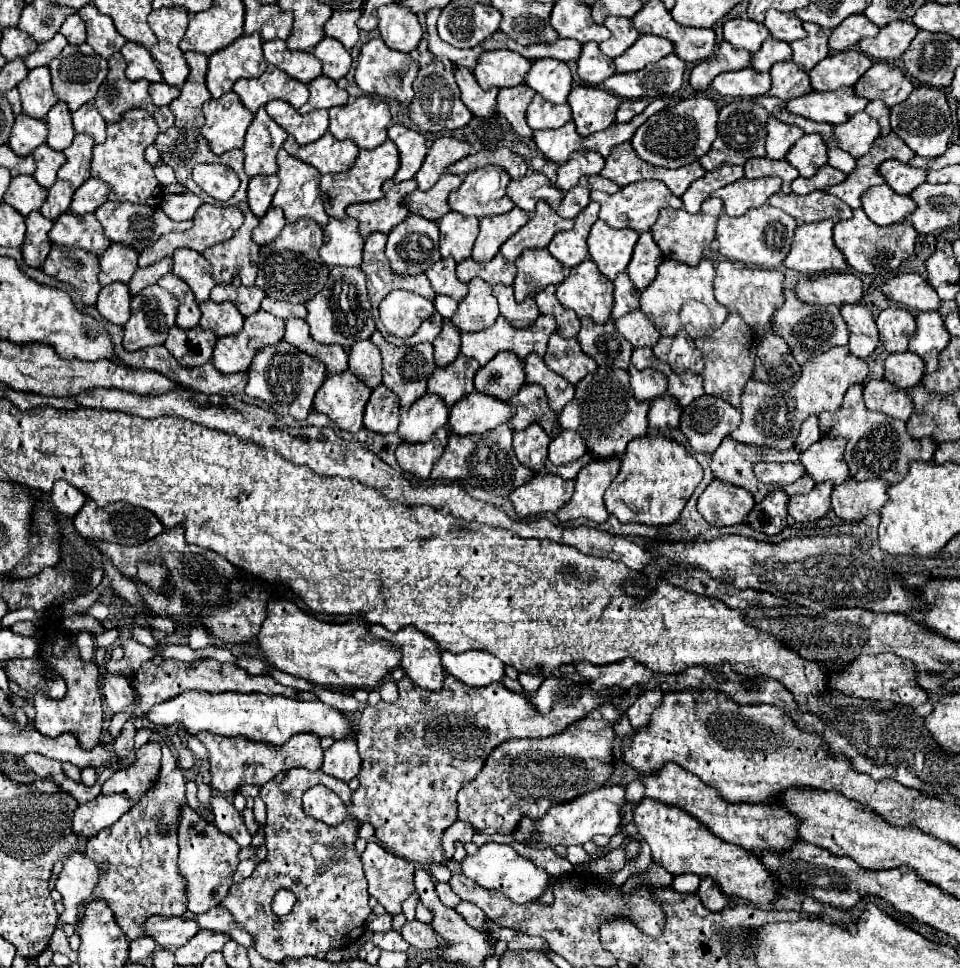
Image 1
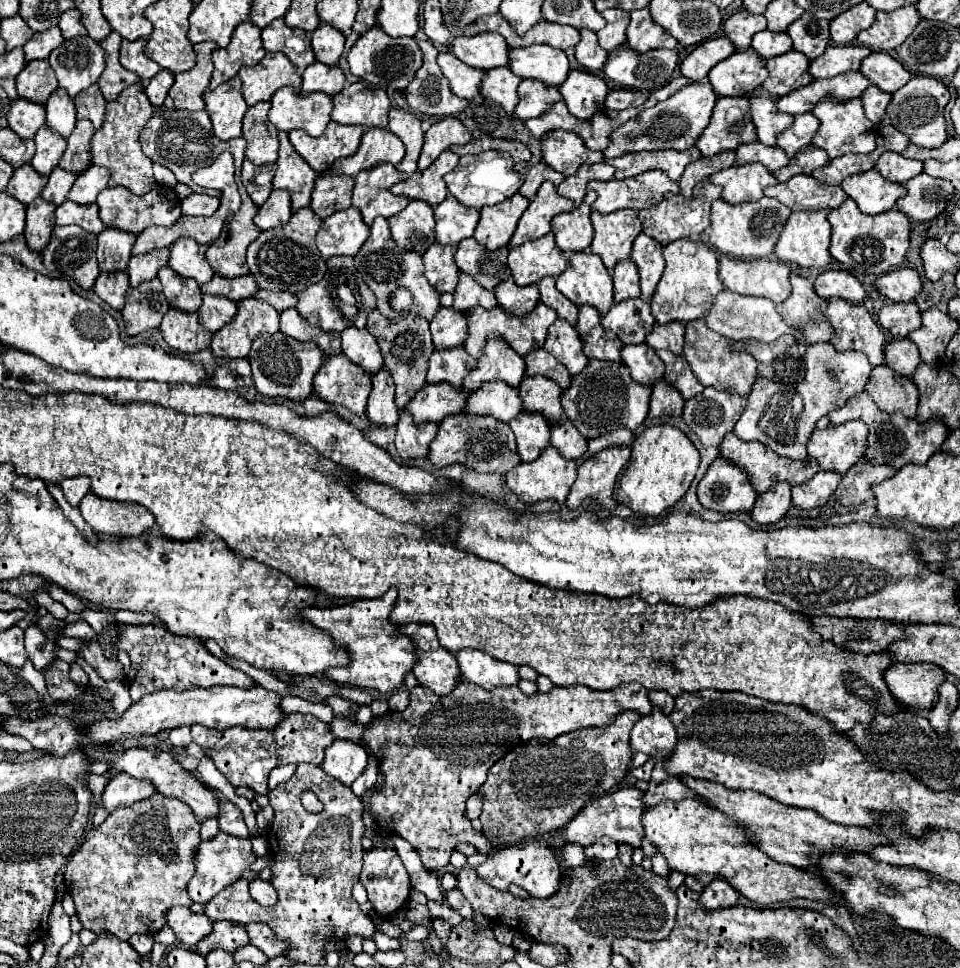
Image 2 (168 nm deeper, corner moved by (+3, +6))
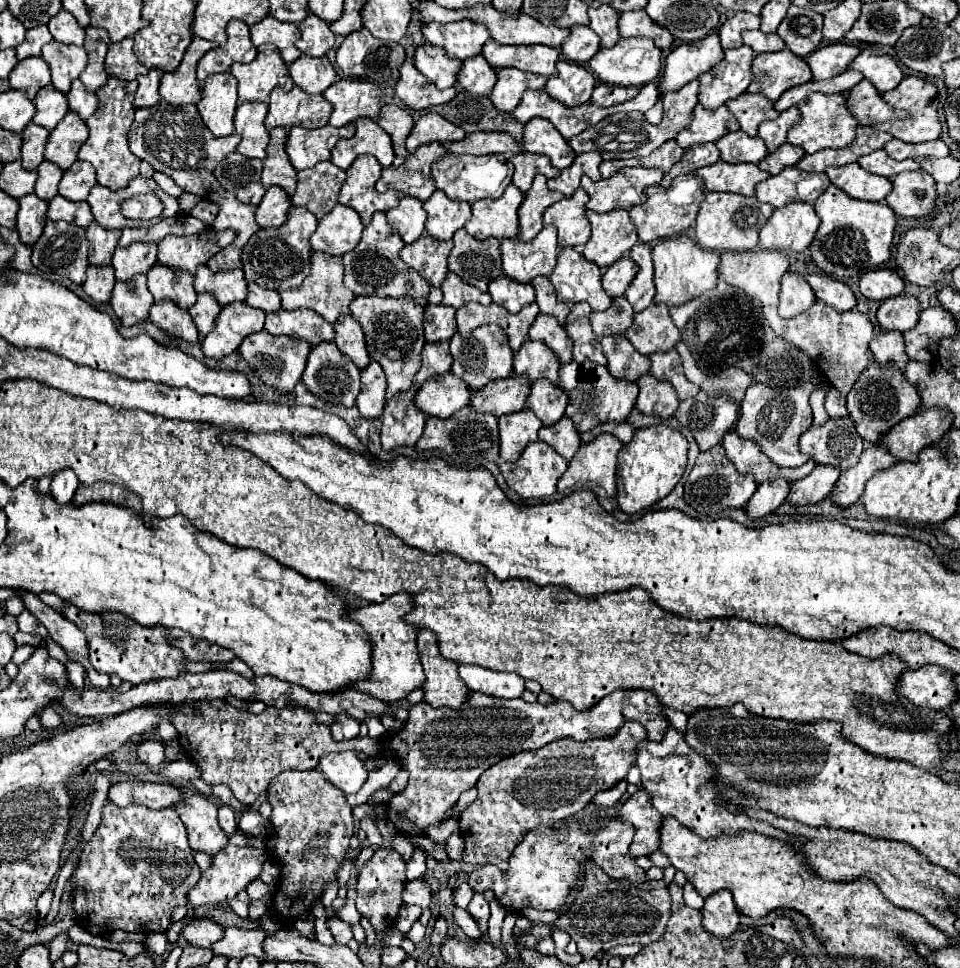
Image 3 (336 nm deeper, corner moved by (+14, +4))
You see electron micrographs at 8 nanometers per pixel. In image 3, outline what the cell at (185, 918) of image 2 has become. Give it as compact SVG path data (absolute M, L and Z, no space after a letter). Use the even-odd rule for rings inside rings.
M203 918L203 920L195 920L189 926L185 926L181 936L191 944L201 944L201 946L209 948L211 944L215 944L217 940L223 938L223 930L225 928L221 924L217 924L209 918Z

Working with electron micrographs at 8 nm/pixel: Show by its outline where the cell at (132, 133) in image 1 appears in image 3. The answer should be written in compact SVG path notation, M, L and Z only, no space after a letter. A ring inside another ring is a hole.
M109 78L105 86L97 90L99 108L97 112L87 120L89 126L89 140L81 146L79 158L85 162L91 162L97 174L97 182L109 190L123 188L133 176L139 174L139 158L133 156L127 144L127 132L133 124L133 94L135 94L137 82L125 82L117 78Z

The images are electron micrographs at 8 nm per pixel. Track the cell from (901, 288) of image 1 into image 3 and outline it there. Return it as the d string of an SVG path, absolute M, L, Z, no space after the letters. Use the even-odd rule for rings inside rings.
M877 268L877 270L869 270L861 276L859 288L861 288L861 294L869 300L885 300L885 298L893 298L897 294L903 294L905 282L899 278L899 274L895 270Z

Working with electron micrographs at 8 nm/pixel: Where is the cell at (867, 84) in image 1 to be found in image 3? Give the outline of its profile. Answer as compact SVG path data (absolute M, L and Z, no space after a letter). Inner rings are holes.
M875 46L861 50L861 54L849 64L849 68L859 70L881 94L893 90L905 76L897 62L891 56L881 54Z

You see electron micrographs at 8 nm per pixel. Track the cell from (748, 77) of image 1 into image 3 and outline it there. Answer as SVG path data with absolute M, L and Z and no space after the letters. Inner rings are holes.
M745 44L741 48L725 50L725 58L717 66L713 66L709 72L703 72L697 78L701 84L699 86L699 104L703 104L703 108L707 108L707 110L717 110L727 100L743 94L751 80L751 62L753 62L753 50Z

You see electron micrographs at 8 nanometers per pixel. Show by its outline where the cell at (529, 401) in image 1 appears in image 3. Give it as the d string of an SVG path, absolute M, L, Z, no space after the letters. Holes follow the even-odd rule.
M537 380L531 386L531 396L527 398L527 408L537 414L537 418L551 426L565 416L569 396L549 380Z

